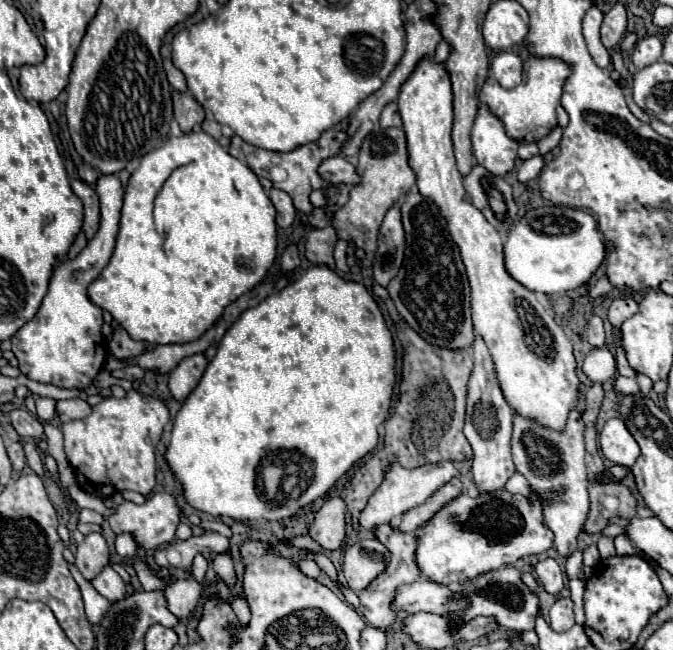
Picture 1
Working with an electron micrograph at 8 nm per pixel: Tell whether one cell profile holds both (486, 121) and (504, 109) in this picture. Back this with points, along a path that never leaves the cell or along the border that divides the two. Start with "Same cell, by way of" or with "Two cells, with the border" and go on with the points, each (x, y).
Two cells, with the border (480, 103), (488, 105), (491, 113), (503, 122), (507, 135), (514, 140), (520, 141), (520, 143)

